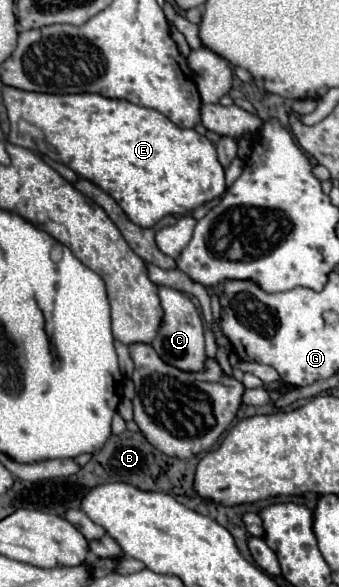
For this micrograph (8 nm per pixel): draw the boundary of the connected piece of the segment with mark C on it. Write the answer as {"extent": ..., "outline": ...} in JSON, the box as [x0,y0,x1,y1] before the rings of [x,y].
{"extent":[152,286,206,372],"outline":[[[158,286],[158,294],[160,294],[160,304],[164,310],[162,316],[162,324],[158,328],[156,338],[152,340],[154,350],[158,352],[158,356],[180,368],[186,372],[200,372],[204,370],[204,360],[206,360],[206,352],[204,352],[204,328],[202,328],[202,320],[198,316],[196,306],[188,300],[188,296],[184,296],[182,292],[168,288],[168,286]]]}

